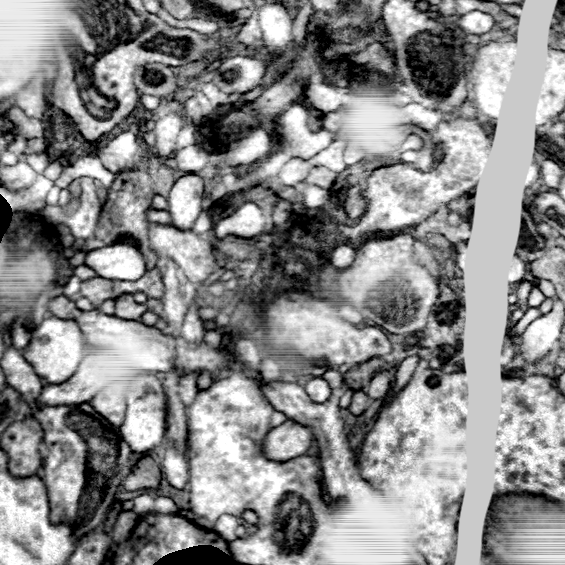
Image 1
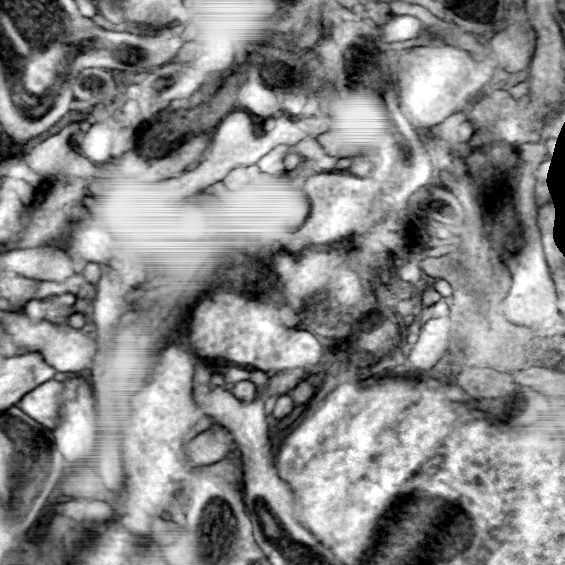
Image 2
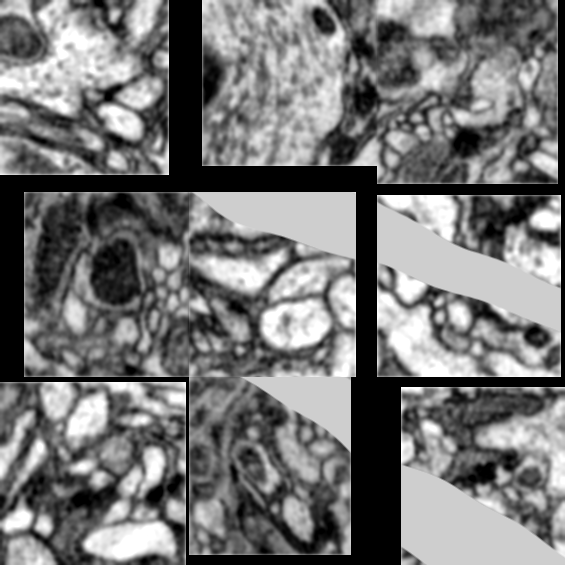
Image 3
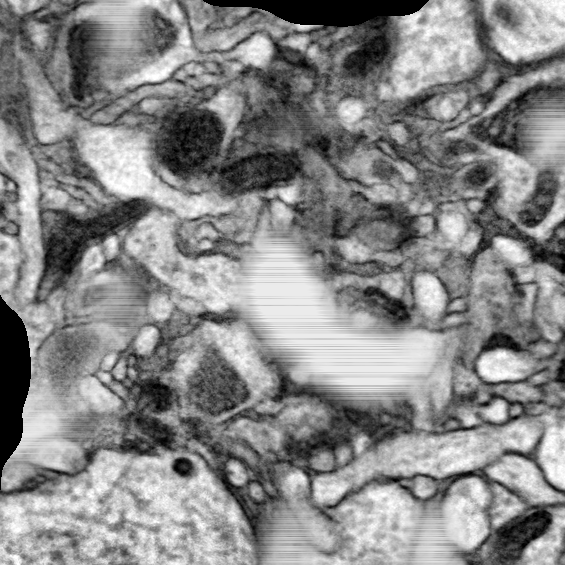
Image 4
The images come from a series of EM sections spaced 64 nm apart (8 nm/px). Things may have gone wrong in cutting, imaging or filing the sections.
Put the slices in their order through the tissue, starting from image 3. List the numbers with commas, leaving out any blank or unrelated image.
3, 4, 1, 2

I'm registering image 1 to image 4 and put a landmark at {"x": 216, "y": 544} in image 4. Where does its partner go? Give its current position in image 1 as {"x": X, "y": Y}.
{"x": 401, "y": 458}

